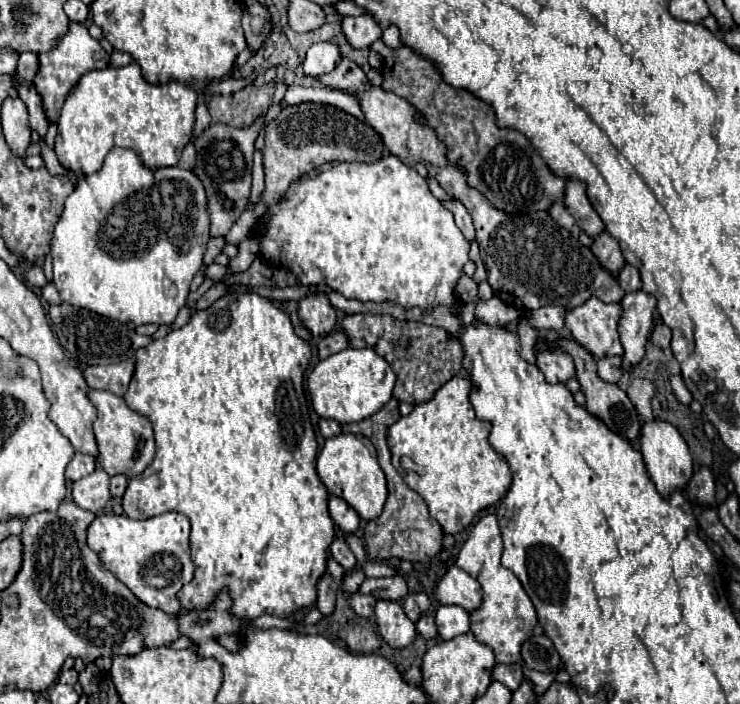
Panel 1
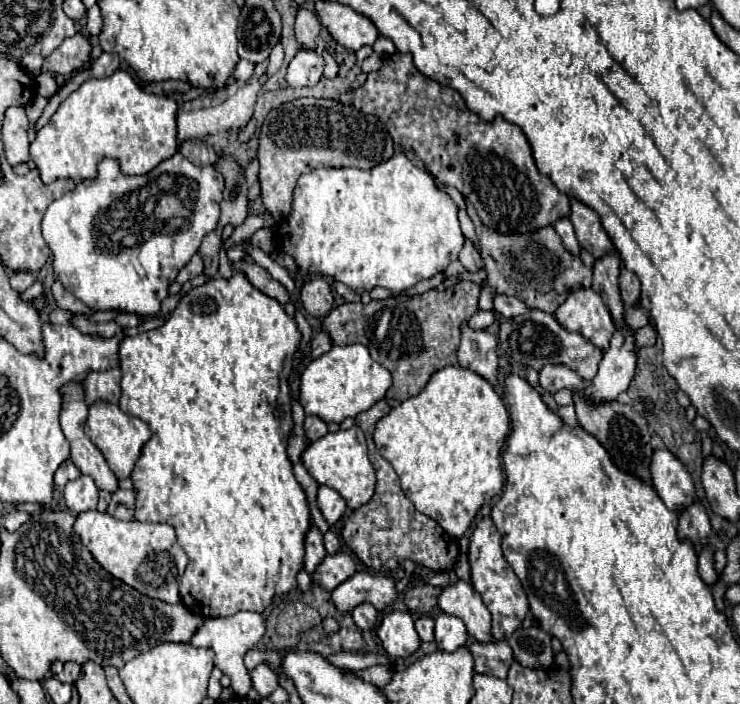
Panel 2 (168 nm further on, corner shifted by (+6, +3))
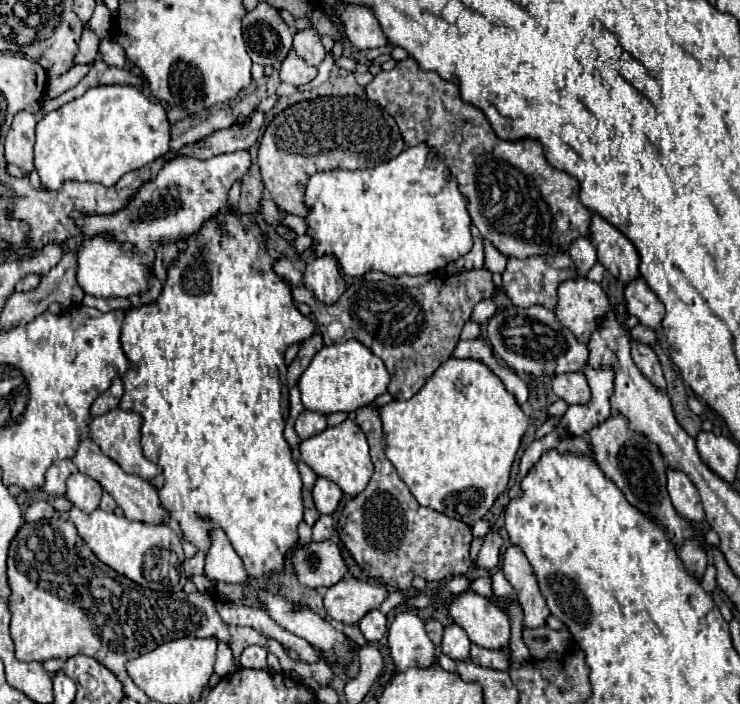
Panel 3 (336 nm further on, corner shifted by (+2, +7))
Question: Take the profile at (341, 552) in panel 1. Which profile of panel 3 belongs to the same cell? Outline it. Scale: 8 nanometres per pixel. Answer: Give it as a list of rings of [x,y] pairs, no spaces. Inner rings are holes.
[[[321,516],[315,526],[313,526],[313,540],[321,542],[321,540],[329,540],[333,536],[333,518],[331,516]]]

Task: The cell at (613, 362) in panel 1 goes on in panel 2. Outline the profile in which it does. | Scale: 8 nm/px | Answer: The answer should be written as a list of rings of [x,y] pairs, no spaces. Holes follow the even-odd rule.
[[[529,310],[517,318],[503,320],[499,324],[499,344],[501,350],[521,366],[531,366],[537,372],[547,364],[565,364],[571,370],[575,370],[583,380],[593,380],[597,366],[603,358],[603,352],[595,348],[591,342],[587,342],[583,336],[575,332],[567,332],[553,314],[547,314],[543,310]]]

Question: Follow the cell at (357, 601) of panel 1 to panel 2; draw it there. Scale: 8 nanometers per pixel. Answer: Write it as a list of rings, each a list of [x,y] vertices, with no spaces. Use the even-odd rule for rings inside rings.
[[[359,604],[353,612],[353,622],[361,628],[361,630],[373,630],[377,626],[379,620],[379,612],[371,606],[371,604]]]

